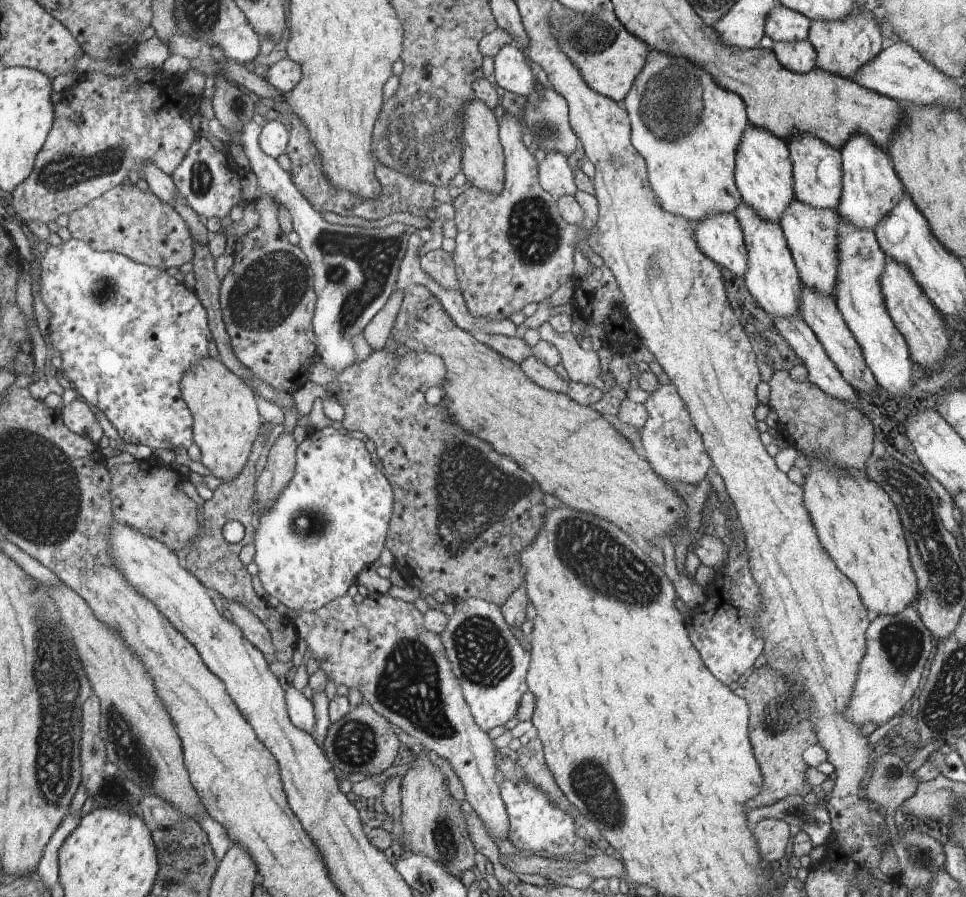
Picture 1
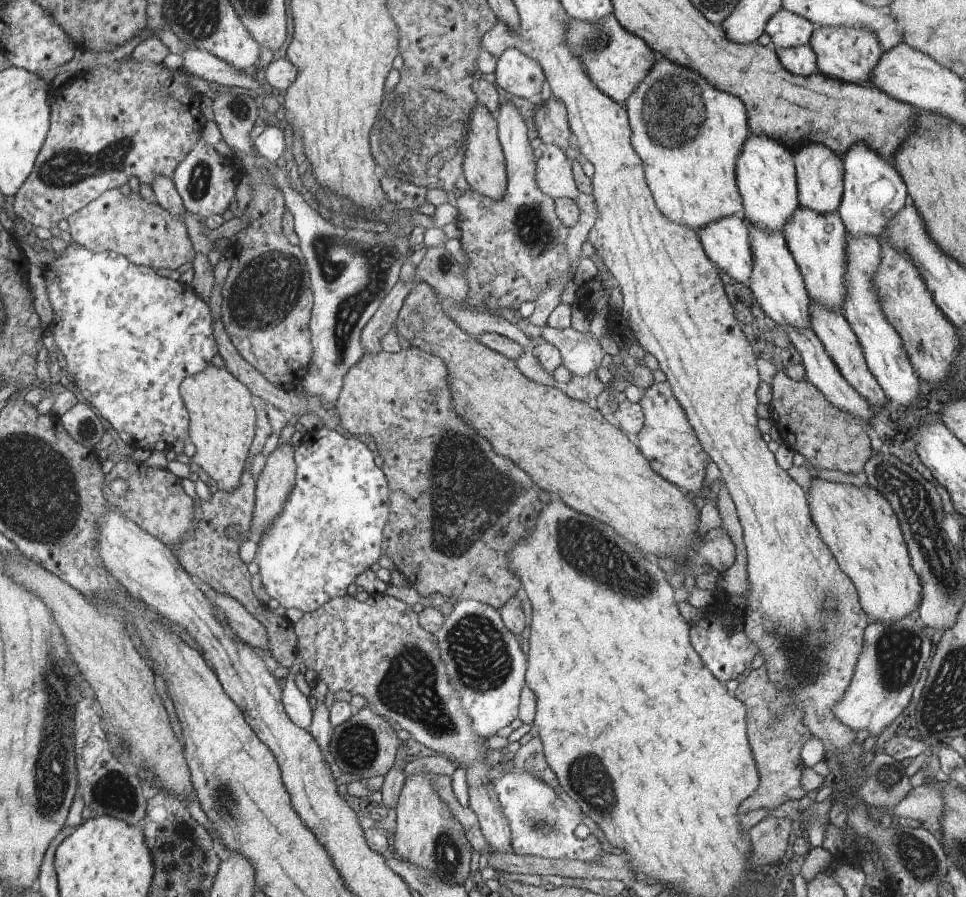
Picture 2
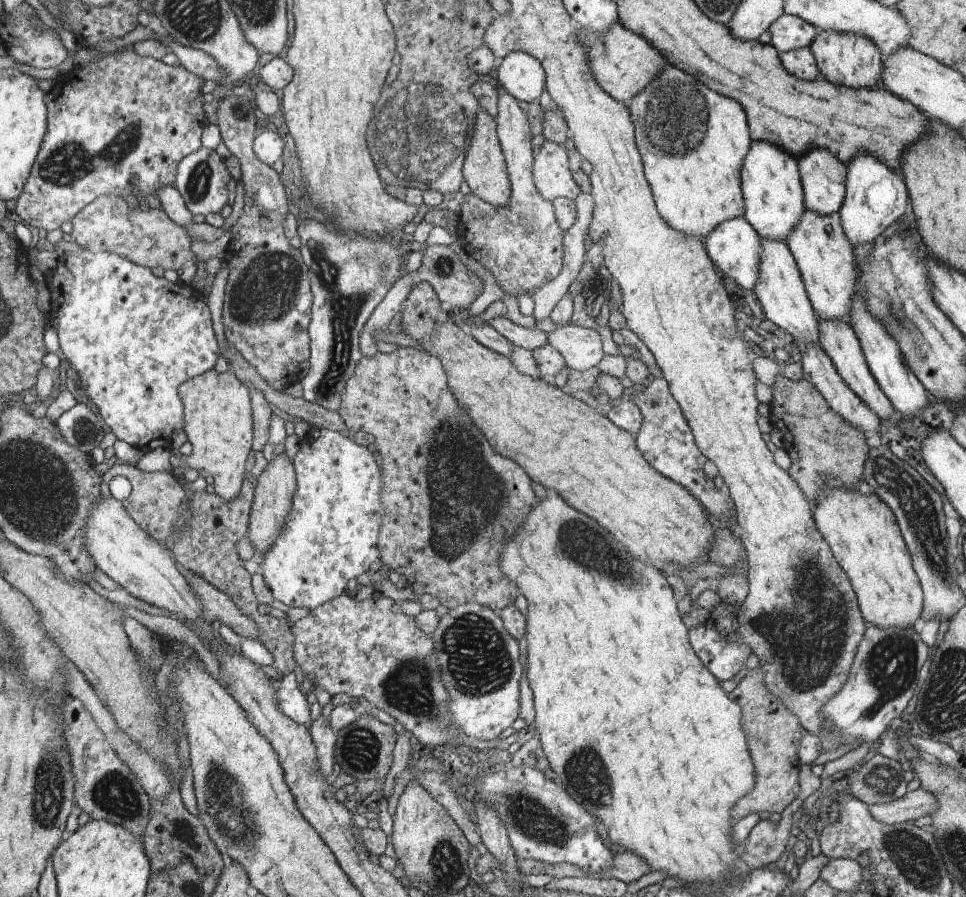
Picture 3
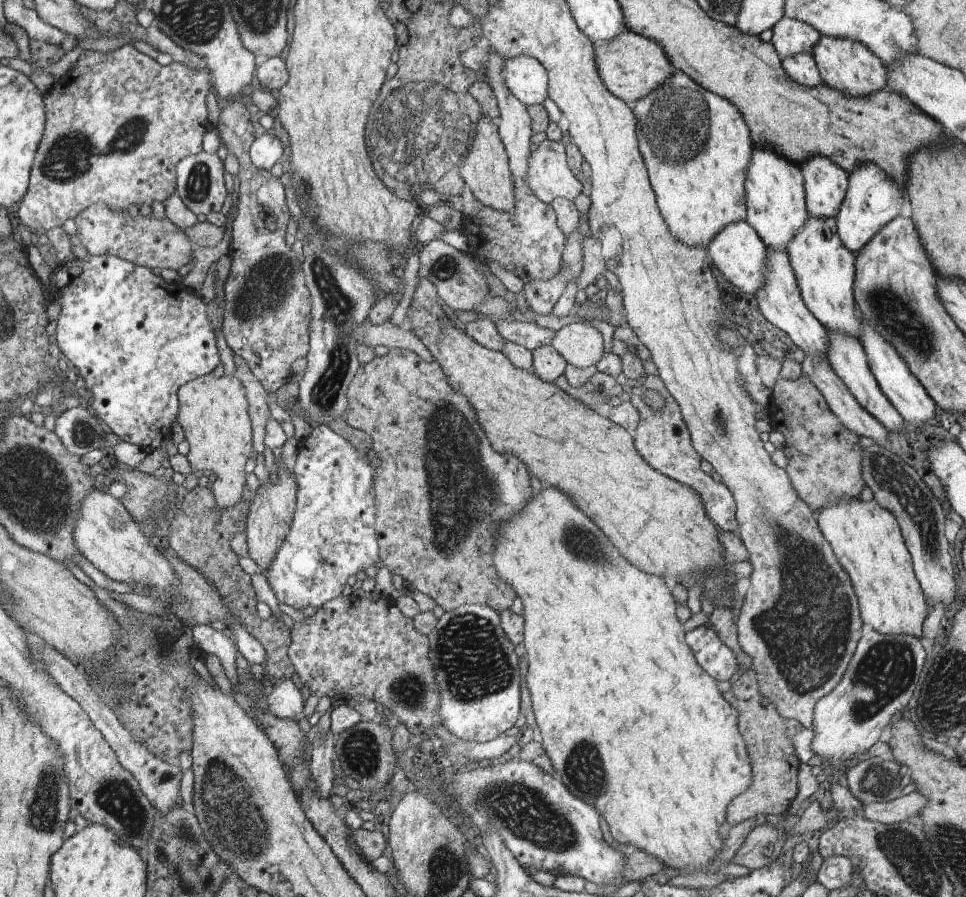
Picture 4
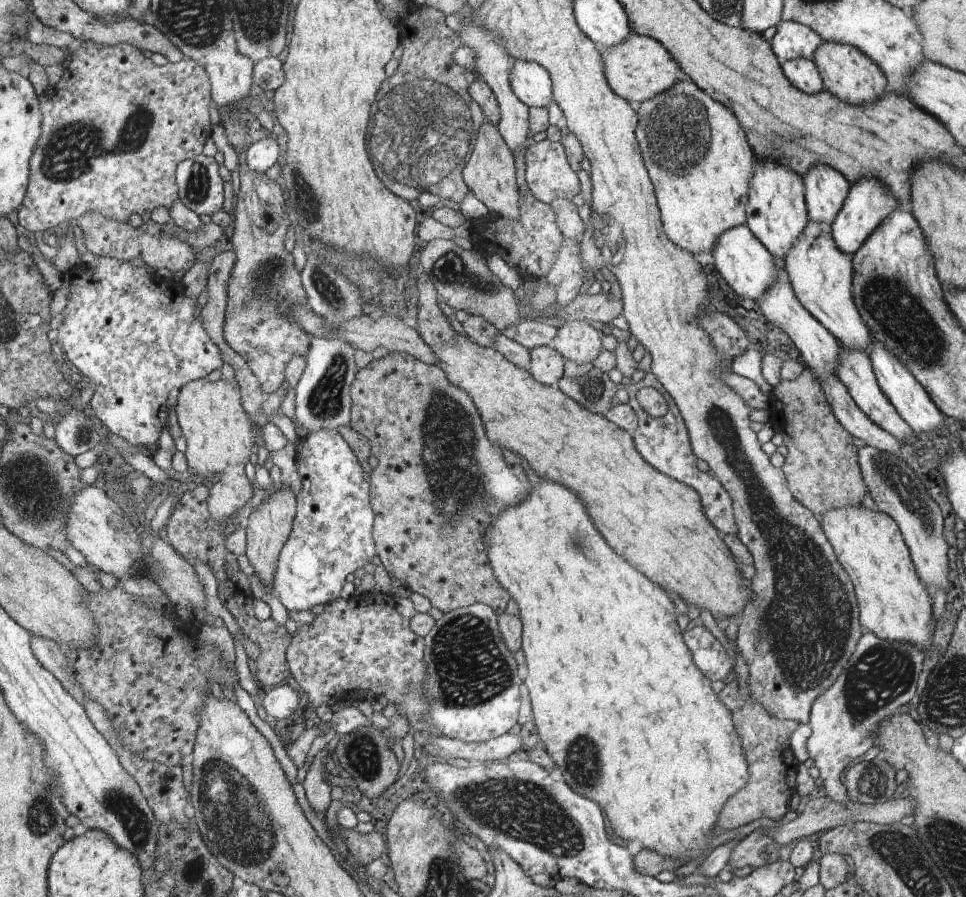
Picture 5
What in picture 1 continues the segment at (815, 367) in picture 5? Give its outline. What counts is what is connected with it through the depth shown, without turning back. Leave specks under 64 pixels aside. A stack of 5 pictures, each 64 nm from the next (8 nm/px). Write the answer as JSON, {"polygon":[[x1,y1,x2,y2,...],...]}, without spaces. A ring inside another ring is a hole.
{"polygon":[[746,202,739,204,735,210,735,215,739,217,739,223,742,225,746,237,748,264,750,266,744,276,744,282,750,294,756,298,760,308,772,316,780,316,780,318,799,316,799,300,803,282,799,275,798,265,795,263,794,254,784,236,783,227,778,222,764,220]]}

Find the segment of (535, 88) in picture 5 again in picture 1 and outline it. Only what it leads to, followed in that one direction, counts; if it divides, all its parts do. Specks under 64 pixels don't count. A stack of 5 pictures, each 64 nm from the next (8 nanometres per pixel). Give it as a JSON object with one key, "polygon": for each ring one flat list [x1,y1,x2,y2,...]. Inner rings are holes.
{"polygon":[[504,44,494,56,492,78,499,90,510,91,528,97,536,88,535,76,538,69,516,44]]}

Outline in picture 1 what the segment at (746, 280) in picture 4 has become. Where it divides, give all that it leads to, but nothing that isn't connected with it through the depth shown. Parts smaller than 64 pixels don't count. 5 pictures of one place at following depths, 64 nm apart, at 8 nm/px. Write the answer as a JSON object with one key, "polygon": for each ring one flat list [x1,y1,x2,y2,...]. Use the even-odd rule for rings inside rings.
{"polygon":[[720,212,693,225,696,244,708,257,740,278,747,274,746,237,735,213]]}

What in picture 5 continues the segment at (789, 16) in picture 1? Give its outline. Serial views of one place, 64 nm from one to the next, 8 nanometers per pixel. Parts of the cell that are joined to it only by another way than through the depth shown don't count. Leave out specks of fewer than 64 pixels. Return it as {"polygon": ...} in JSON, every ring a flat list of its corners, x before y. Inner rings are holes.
{"polygon":[[790,20,780,22,771,39,775,55,780,56,780,64,796,58,814,58,816,48,822,40,809,26]]}

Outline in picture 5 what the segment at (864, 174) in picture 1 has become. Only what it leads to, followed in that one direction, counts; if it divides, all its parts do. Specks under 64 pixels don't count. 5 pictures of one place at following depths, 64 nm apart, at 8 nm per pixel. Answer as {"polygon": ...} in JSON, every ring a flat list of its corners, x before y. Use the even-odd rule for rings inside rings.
{"polygon":[[866,174,860,180,852,182,840,212,831,222,832,238,836,246,844,254,853,255,857,250,860,250,860,247,872,232,882,224,882,220,886,220,897,208,896,198,891,196,890,190,876,176]]}

